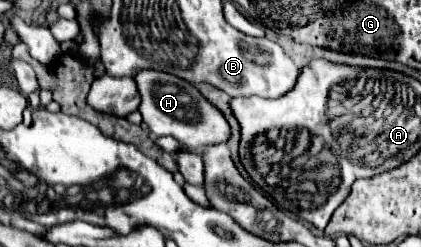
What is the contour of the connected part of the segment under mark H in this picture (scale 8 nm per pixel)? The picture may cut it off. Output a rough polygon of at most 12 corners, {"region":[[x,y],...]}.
{"region":[[140,69],[138,111],[150,133],[194,151],[230,127],[192,83]]}

